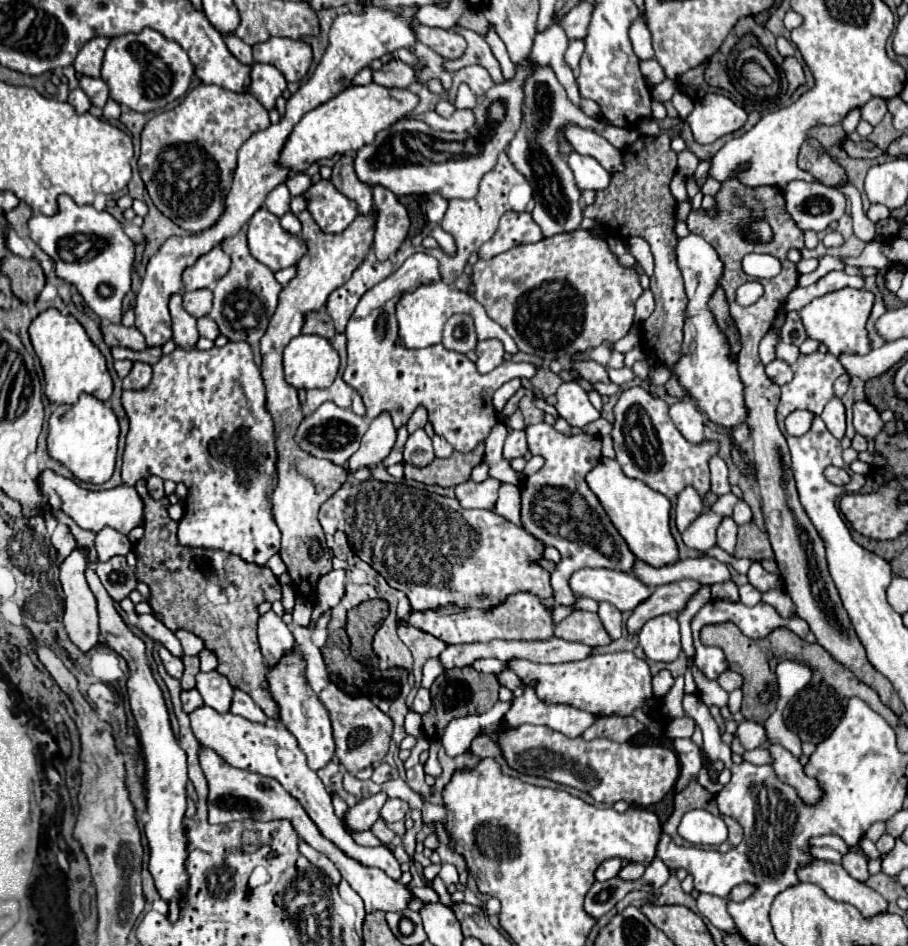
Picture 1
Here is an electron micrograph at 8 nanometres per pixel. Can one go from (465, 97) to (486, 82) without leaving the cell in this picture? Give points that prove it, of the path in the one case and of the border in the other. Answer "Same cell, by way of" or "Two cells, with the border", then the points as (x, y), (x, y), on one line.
Two cells, with the border (454, 103), (456, 102), (456, 94), (458, 94), (458, 88), (460, 87), (460, 84), (463, 83), (466, 83), (477, 97)

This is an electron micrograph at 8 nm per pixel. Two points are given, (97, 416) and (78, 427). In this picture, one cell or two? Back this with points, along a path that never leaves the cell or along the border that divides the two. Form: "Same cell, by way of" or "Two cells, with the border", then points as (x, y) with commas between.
Same cell, by way of (87, 421)

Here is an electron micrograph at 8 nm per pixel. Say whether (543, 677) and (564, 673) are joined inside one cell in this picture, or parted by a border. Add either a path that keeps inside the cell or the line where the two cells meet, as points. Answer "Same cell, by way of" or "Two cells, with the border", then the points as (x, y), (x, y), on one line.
Same cell, by way of (553, 676)

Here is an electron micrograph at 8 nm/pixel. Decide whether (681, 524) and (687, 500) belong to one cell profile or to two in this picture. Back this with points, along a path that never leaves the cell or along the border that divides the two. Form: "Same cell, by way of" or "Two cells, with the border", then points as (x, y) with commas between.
Same cell, by way of (682, 511)

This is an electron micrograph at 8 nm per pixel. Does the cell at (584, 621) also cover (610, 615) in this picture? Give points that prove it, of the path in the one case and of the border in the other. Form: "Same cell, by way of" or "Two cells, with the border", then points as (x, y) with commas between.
Two cells, with the border (597, 613), (600, 617), (600, 620), (602, 621), (602, 624), (604, 625), (604, 628), (606, 629), (606, 632), (608, 632), (610, 638), (613, 639)

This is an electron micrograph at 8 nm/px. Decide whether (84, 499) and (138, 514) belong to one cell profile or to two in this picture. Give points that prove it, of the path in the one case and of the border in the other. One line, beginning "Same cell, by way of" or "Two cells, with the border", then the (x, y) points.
Same cell, by way of (111, 504)

